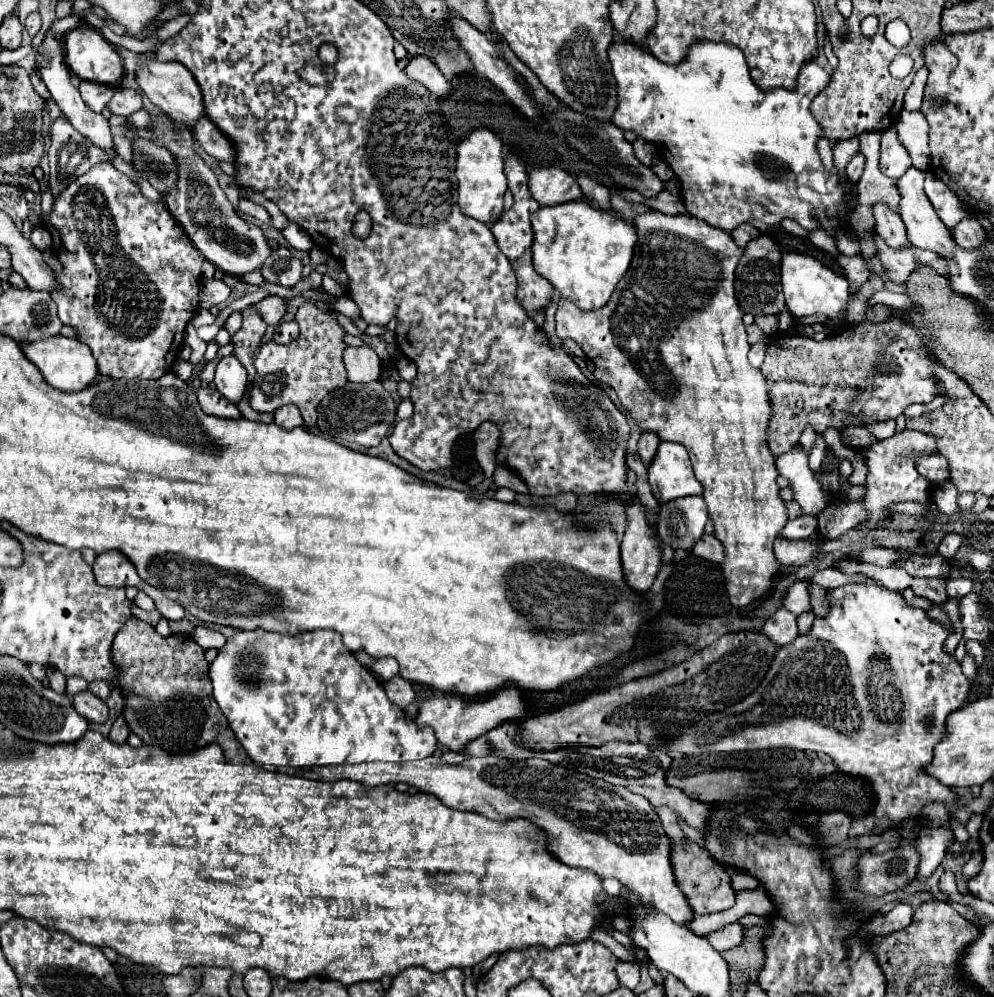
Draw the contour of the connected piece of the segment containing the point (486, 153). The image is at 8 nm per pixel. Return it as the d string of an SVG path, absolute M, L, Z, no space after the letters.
M475 129L457 147L457 169L459 179L459 205L463 213L481 223L495 223L503 213L503 195L507 191L507 177L503 171L503 145L497 135L489 129Z

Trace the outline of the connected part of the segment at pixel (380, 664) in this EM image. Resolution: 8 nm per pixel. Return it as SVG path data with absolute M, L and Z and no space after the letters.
M375 659L373 667L371 667L373 675L383 683L383 681L389 681L391 677L395 677L399 673L399 663L395 659Z

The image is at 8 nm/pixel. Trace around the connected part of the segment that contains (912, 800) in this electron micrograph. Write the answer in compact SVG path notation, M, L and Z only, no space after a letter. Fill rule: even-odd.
M845 585L833 589L827 599L831 605L829 615L825 619L815 617L811 633L799 635L791 645L777 651L767 677L755 693L685 729L675 741L667 741L663 751L685 755L781 747L823 751L833 757L841 771L871 783L877 795L875 821L879 831L889 829L893 821L921 819L921 809L929 801L955 807L951 789L923 773L923 767L933 759L933 747L943 737L947 715L959 709L971 691L971 681L961 673L953 655L943 651L943 641L951 633L941 623L927 621L923 609L907 607L903 595L887 587ZM875 659L887 661L887 665L873 665Z

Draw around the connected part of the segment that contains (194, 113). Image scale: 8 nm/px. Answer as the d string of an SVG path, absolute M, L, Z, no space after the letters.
M157 59L143 61L135 69L135 81L155 107L159 107L163 113L167 113L177 123L185 123L185 125L193 127L197 123L197 119L205 115L199 85L193 79L193 75L189 73L189 69L179 63L161 63Z

